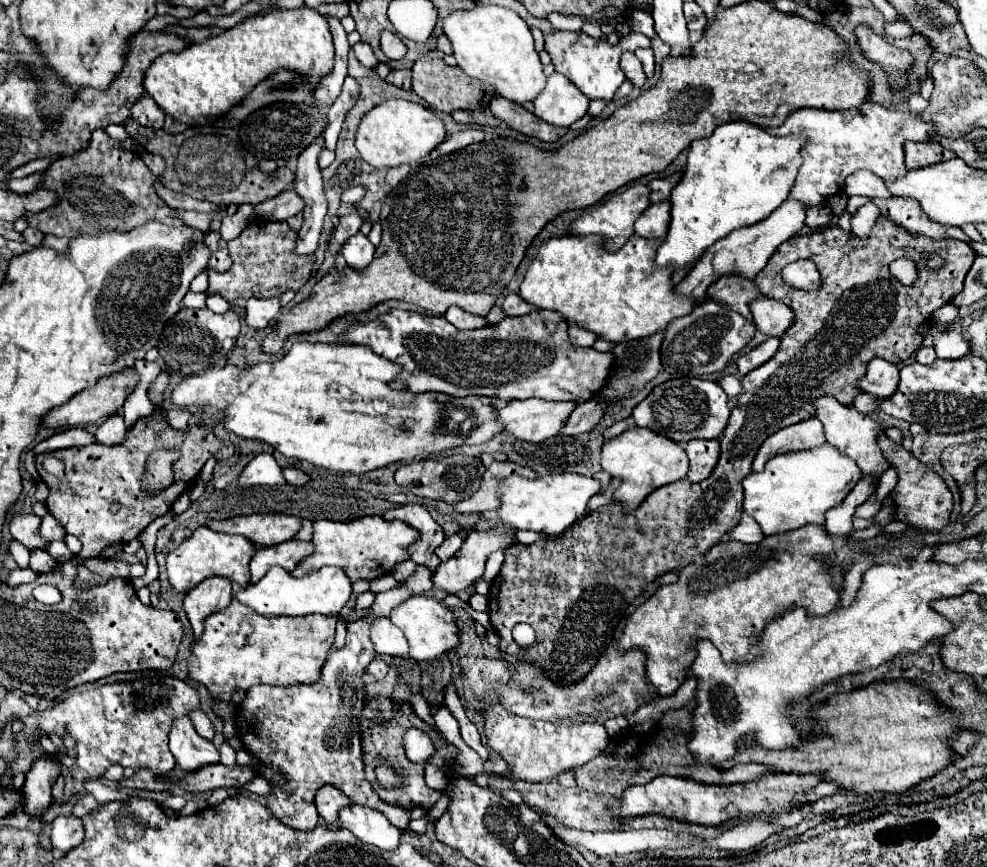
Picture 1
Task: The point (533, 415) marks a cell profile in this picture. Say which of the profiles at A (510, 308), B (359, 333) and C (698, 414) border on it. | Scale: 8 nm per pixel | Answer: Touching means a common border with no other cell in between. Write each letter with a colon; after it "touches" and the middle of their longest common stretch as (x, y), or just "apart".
A: apart
B: touches (541, 398)
C: apart

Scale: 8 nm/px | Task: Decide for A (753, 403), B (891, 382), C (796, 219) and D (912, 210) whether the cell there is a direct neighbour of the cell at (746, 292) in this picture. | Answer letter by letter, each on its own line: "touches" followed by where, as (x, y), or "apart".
A: touches (757, 287)
B: apart
C: touches (727, 275)
D: apart

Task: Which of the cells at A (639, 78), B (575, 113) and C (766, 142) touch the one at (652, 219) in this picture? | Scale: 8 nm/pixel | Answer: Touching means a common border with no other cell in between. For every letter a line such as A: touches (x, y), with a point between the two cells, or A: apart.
A: apart
B: apart
C: touches (669, 219)

